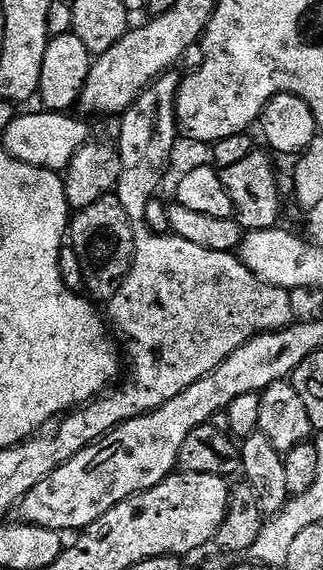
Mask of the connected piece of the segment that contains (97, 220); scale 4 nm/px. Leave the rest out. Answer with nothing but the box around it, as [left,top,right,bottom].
[70,194,136,302]

